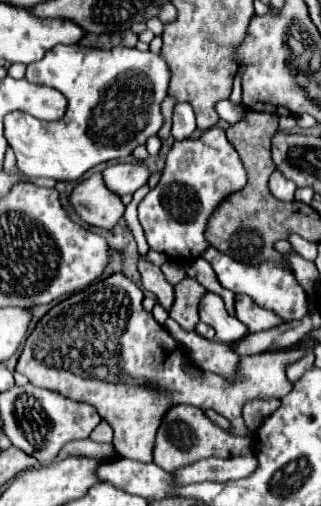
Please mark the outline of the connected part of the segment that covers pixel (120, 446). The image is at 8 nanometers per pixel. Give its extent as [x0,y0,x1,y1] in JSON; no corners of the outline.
[16,273,304,463]

